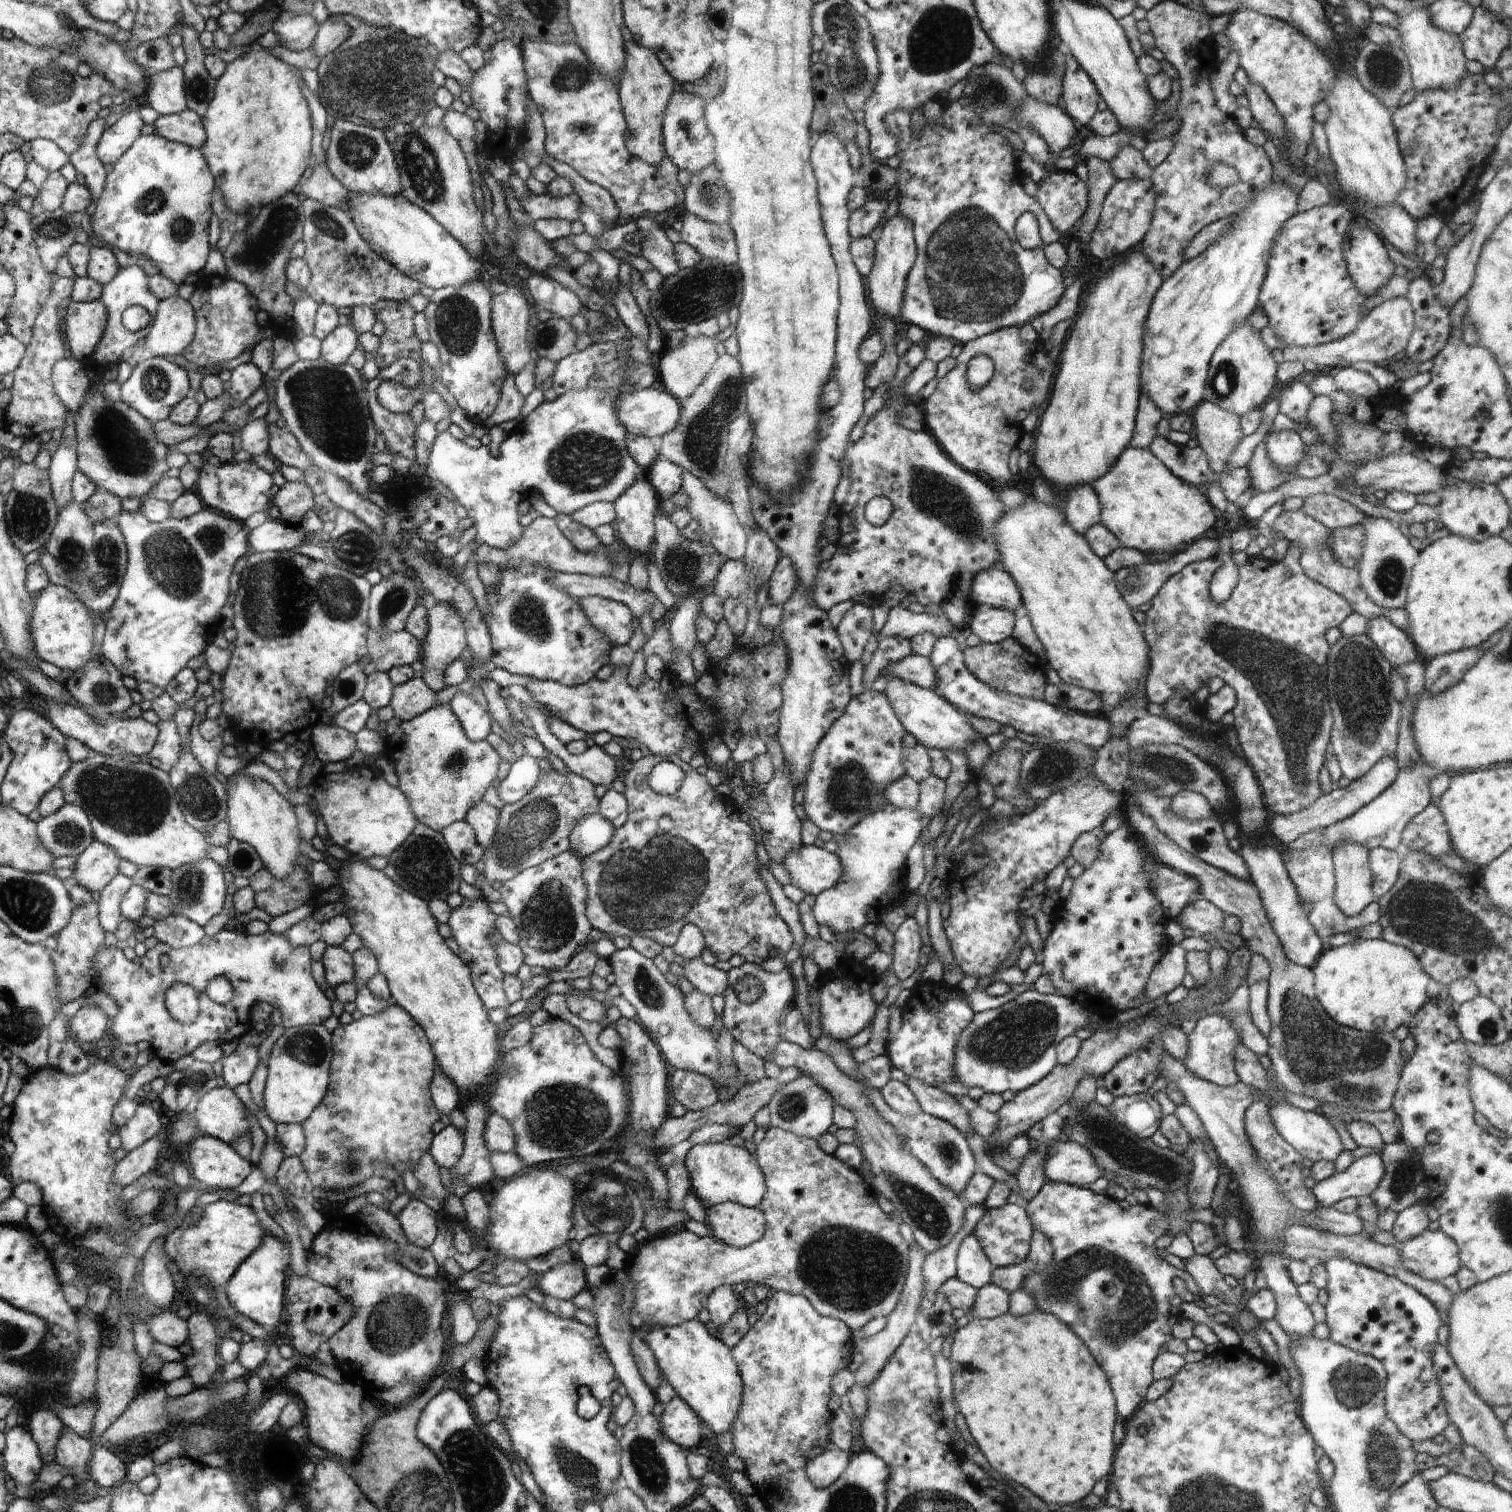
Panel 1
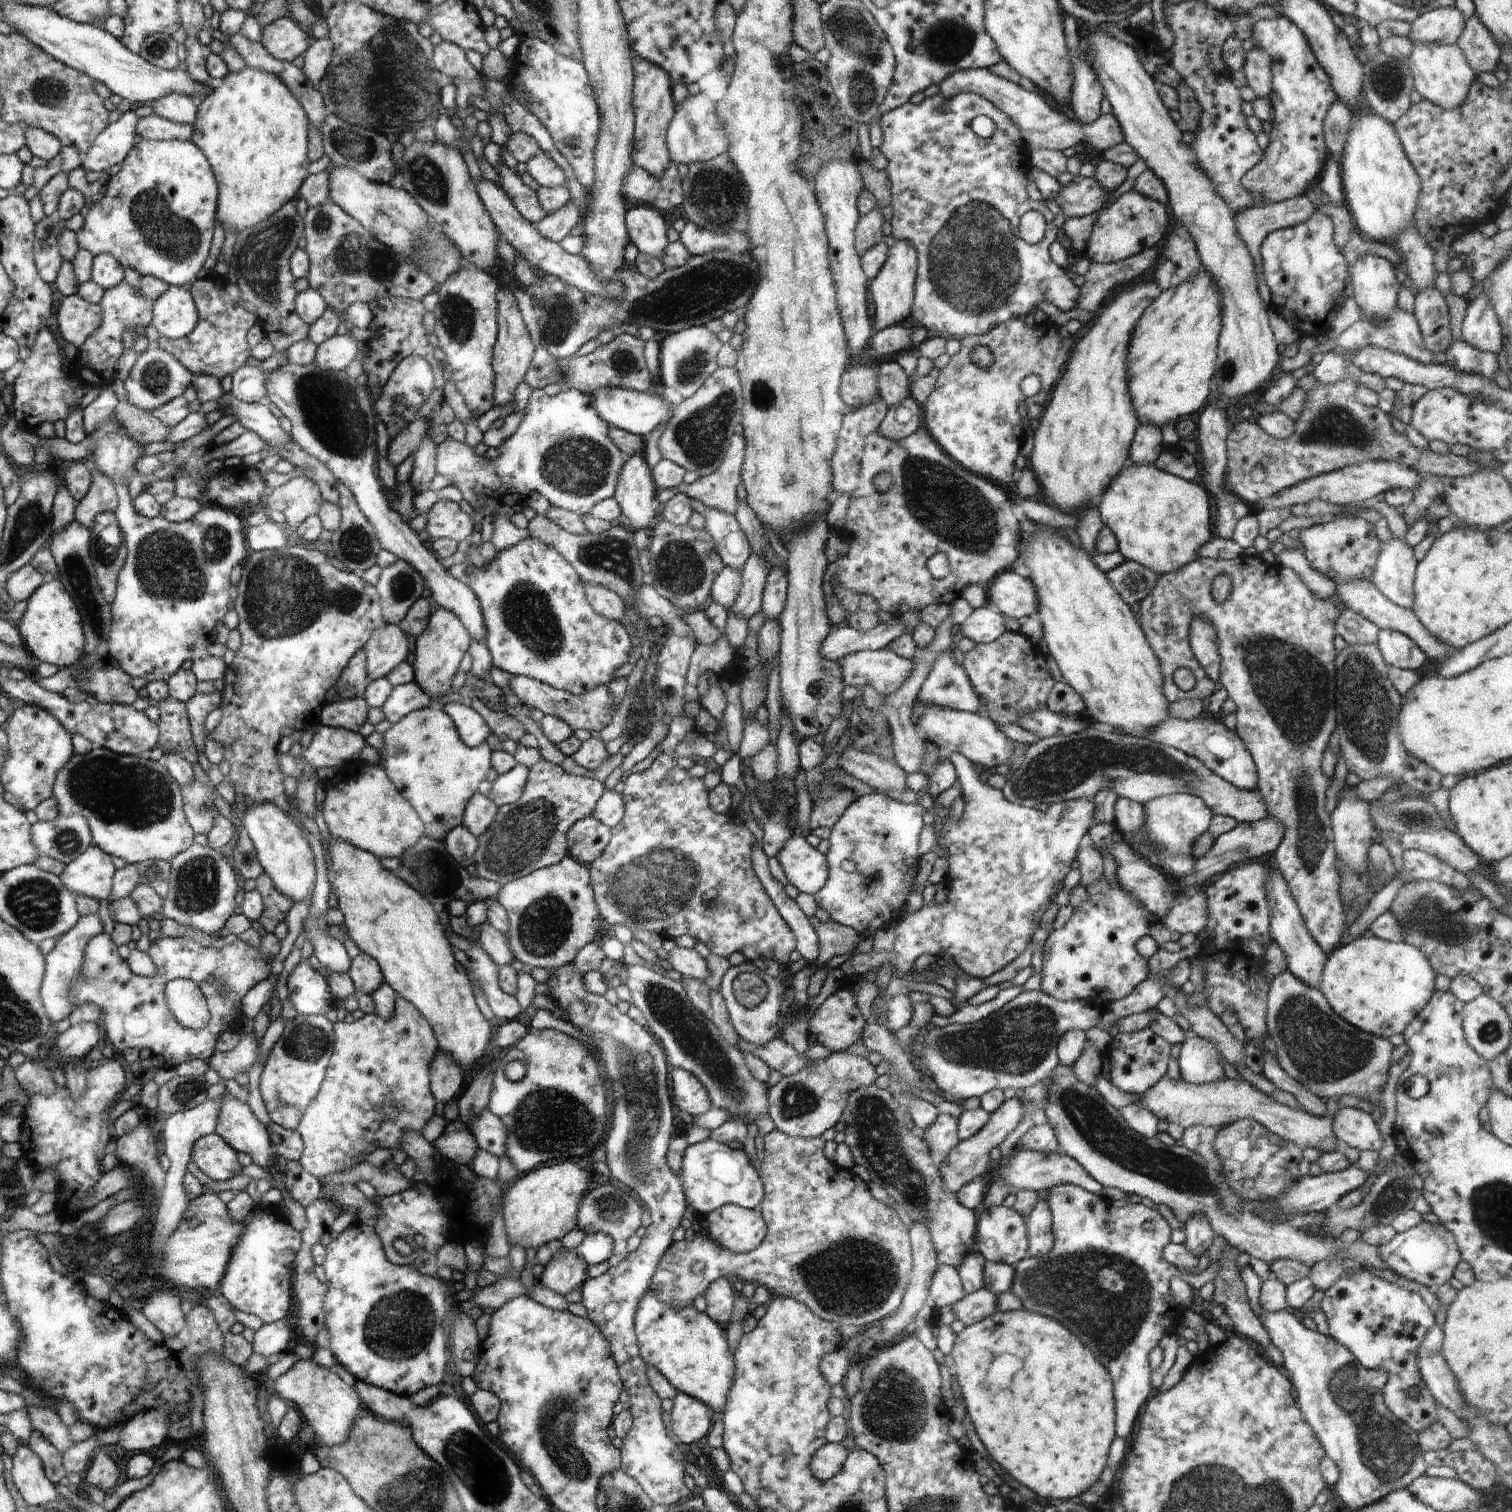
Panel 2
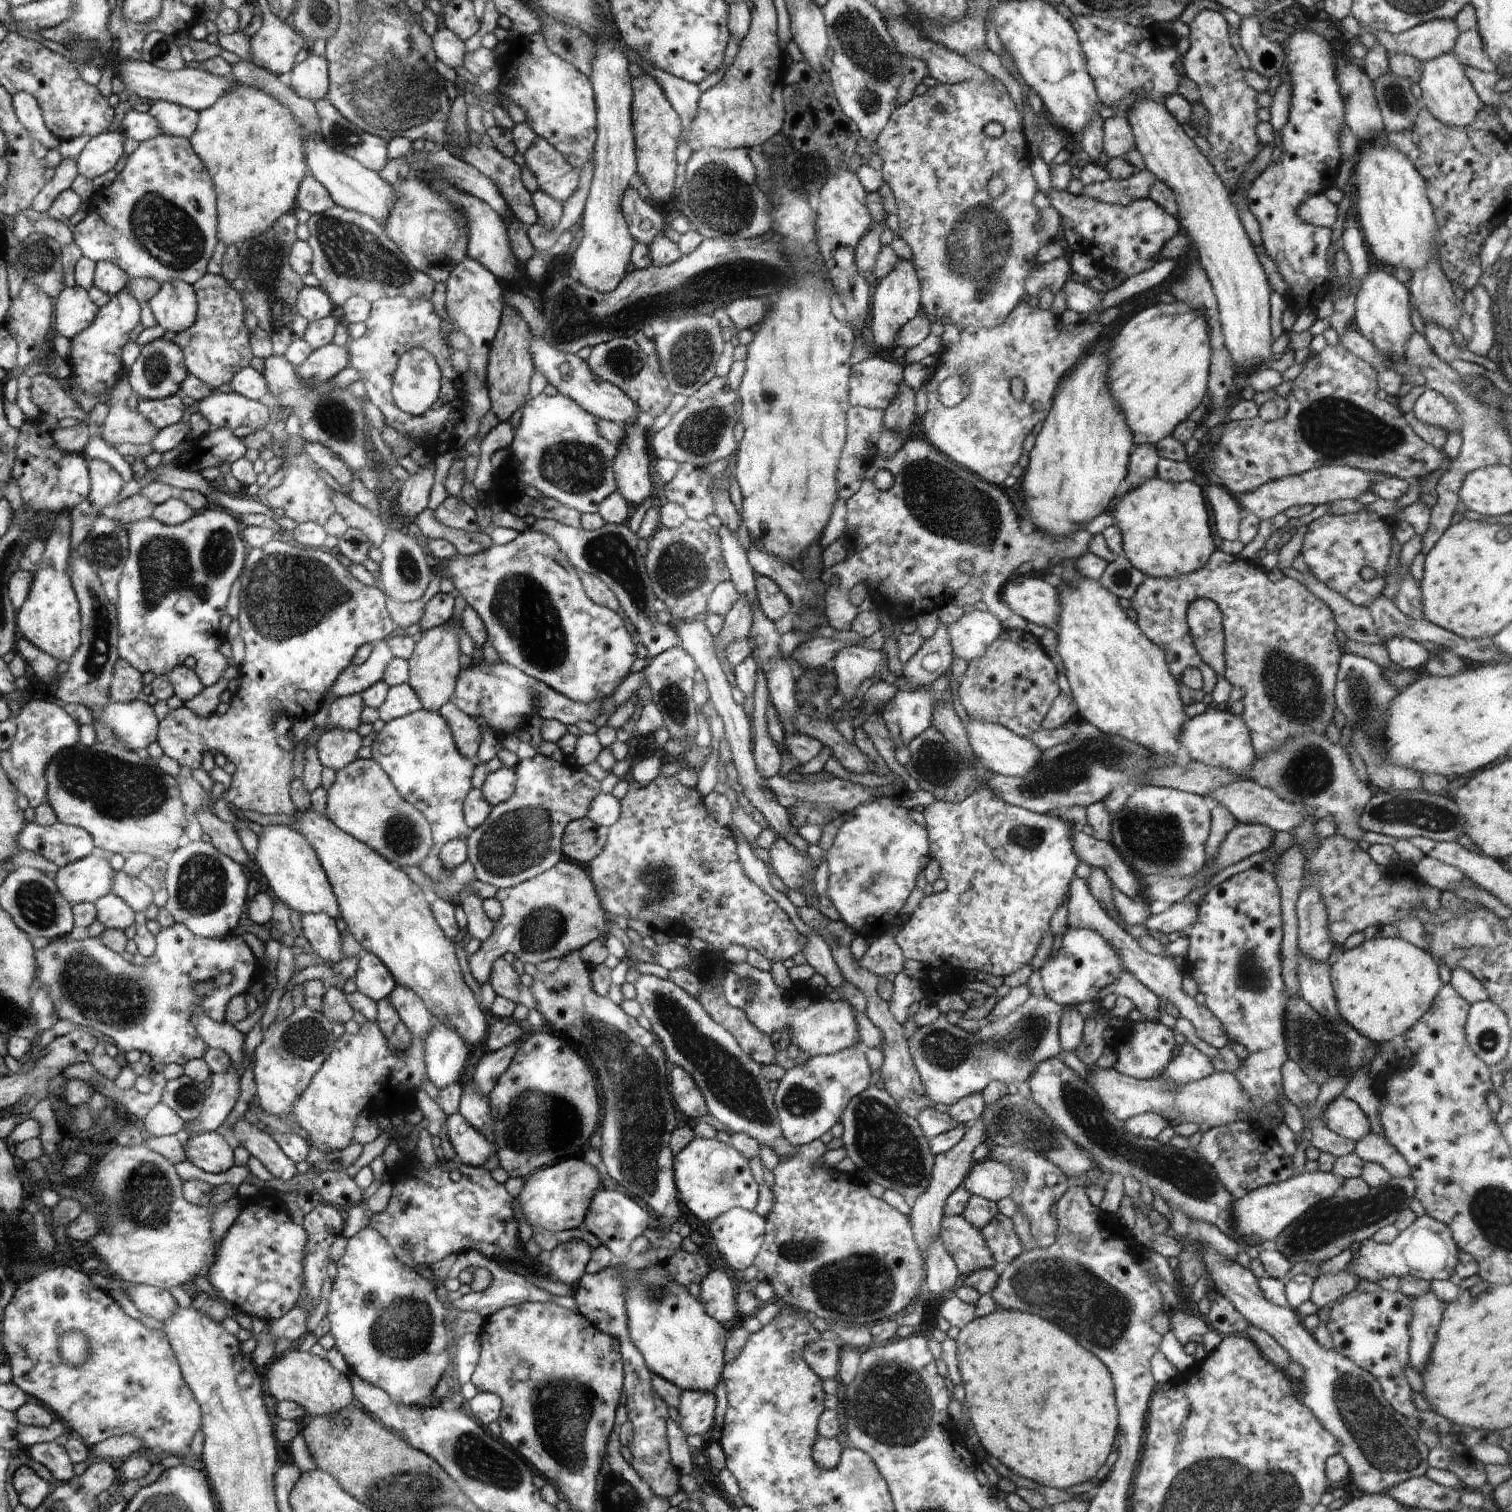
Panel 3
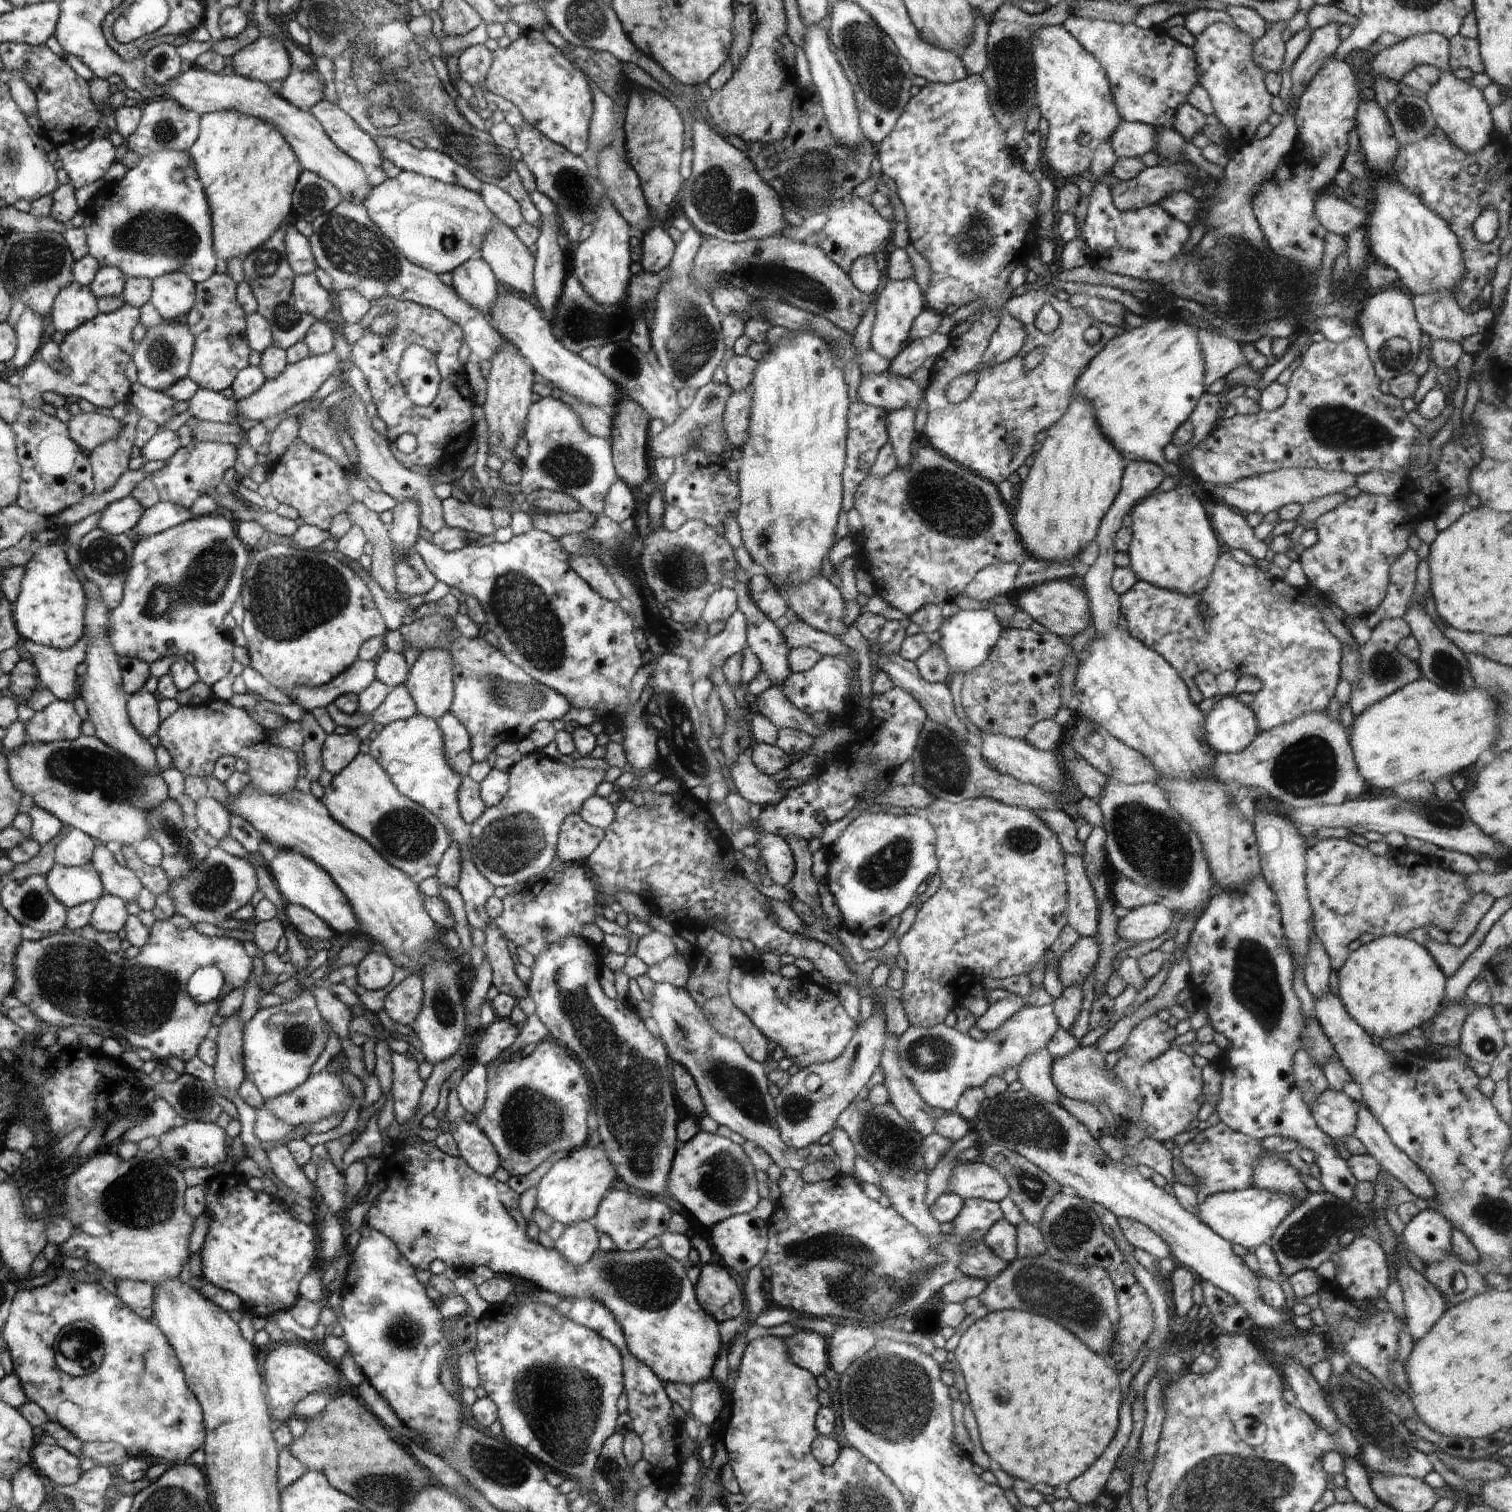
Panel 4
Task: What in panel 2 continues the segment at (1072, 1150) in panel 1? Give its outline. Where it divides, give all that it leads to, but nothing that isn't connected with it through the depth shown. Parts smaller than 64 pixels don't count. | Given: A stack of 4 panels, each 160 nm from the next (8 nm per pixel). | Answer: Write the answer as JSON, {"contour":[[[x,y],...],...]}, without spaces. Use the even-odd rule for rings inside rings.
{"contour":[[[1026,1149],[1014,1152],[1005,1166],[1002,1166],[1000,1170],[996,1169],[996,1174],[993,1174],[993,1177],[995,1181],[1002,1179],[1010,1187],[1011,1192],[1012,1190],[1014,1192],[1029,1190],[1038,1193],[1042,1189],[1050,1189],[1060,1183],[1070,1183],[1081,1186],[1088,1192],[1098,1195],[1103,1187],[1071,1156],[1059,1156],[1058,1153],[1043,1155]]]}

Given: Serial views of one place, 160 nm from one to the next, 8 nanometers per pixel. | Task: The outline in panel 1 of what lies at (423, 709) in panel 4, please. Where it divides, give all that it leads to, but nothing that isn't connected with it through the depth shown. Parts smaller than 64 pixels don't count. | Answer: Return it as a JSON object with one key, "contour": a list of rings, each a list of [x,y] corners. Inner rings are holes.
{"contour":[[[446,601],[437,602],[433,609],[427,610],[429,629],[424,640],[424,656],[421,662],[424,672],[421,674],[426,683],[435,692],[444,688],[444,671],[449,664],[460,658],[462,650],[466,648],[466,630],[464,630],[464,618],[453,603]]]}

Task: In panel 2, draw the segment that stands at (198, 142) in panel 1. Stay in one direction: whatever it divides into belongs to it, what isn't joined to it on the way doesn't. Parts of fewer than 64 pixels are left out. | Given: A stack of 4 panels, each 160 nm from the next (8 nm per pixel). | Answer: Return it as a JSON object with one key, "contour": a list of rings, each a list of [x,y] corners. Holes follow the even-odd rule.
{"contour":[[[152,113],[139,120],[138,131],[147,141],[191,140],[193,126],[176,123]]]}

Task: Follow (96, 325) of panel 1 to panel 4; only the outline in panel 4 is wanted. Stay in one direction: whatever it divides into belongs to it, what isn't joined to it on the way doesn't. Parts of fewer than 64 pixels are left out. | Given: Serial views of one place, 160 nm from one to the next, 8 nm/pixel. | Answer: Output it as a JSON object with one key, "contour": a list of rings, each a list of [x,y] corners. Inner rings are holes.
{"contour":[[[74,281],[72,284],[66,286],[66,288],[60,290],[56,295],[48,321],[54,324],[55,330],[67,335],[69,332],[75,331],[76,328],[82,326],[84,323],[90,322],[99,313],[98,298],[91,291],[91,288]]]}

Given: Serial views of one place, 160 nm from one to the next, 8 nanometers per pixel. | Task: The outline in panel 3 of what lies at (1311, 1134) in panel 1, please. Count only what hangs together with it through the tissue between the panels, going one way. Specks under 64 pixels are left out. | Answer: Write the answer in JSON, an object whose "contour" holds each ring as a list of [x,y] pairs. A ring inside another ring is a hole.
{"contour":[[[1092,1064],[1088,1066],[1088,1068],[1091,1068],[1091,1072],[1088,1071],[1084,1080],[1092,1087],[1097,1098],[1101,1100],[1101,1103],[1108,1109],[1108,1112],[1111,1112],[1121,1121],[1128,1120],[1134,1115],[1153,1112],[1166,1118],[1166,1121],[1171,1124],[1176,1120],[1183,1120],[1196,1124],[1206,1122],[1208,1126],[1215,1127],[1229,1125],[1234,1121],[1246,1121],[1247,1112],[1251,1109],[1249,1096],[1244,1092],[1238,1080],[1236,1080],[1234,1073],[1229,1073],[1227,1071],[1212,1071],[1208,1076],[1200,1080],[1185,1085],[1177,1085],[1166,1079],[1162,1080],[1160,1077],[1154,1077],[1148,1080],[1130,1078],[1129,1076],[1120,1074],[1114,1067],[1102,1068],[1097,1064]]]}

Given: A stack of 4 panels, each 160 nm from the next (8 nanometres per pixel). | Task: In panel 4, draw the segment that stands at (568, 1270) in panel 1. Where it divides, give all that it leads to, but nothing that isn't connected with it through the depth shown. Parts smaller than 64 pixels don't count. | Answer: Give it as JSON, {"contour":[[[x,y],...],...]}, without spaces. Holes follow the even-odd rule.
{"contour":[[[576,1221],[565,1226],[564,1233],[554,1243],[554,1249],[569,1261],[584,1264],[598,1250],[598,1234],[591,1221]]]}

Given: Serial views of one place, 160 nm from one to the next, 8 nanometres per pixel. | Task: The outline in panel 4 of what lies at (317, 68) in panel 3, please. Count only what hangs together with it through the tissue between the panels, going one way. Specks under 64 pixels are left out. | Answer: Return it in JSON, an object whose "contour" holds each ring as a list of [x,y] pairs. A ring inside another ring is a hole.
{"contour":[[[292,67],[291,74],[283,80],[282,86],[279,88],[279,95],[290,104],[296,105],[296,108],[311,109],[322,100],[326,89],[329,89],[329,85],[320,74],[317,77],[311,72]]]}

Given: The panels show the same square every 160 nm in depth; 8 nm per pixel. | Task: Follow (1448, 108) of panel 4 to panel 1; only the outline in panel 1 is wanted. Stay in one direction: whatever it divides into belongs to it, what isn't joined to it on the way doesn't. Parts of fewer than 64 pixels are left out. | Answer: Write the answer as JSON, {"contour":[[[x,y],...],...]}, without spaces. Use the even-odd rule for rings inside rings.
{"contour":[[[1416,9],[1406,16],[1398,15],[1399,33],[1404,51],[1411,68],[1413,87],[1416,91],[1451,91],[1468,74],[1467,58],[1463,51],[1461,35],[1453,35],[1436,28],[1426,9]]]}

